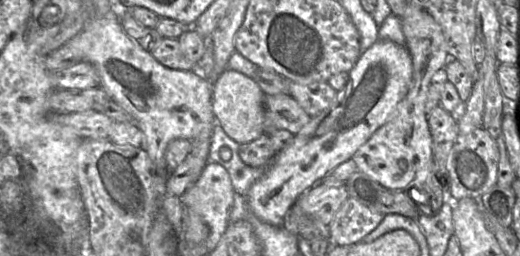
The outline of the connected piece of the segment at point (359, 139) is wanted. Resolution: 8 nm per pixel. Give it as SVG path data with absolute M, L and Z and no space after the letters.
M378 39L360 55L349 72L346 86L338 92L334 103L320 114L311 117L309 123L294 136L291 145L278 152L272 159L274 165L271 169L251 186L246 199L252 213L265 223L283 226L287 212L297 200L338 165L351 159L356 151L393 115L410 89L412 75L413 63L408 48L389 40Z

